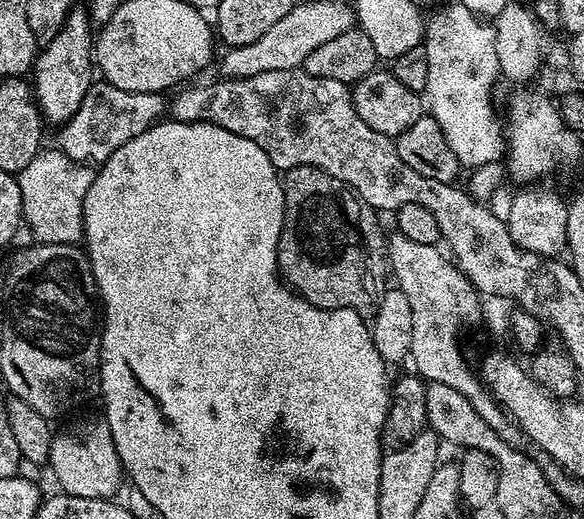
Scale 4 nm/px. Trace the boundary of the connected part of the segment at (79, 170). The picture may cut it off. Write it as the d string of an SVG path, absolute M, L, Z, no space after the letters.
M40 150L33 161L17 174L21 187L23 225L40 245L79 245L83 241L83 204L89 195L96 170L69 159L62 150Z

